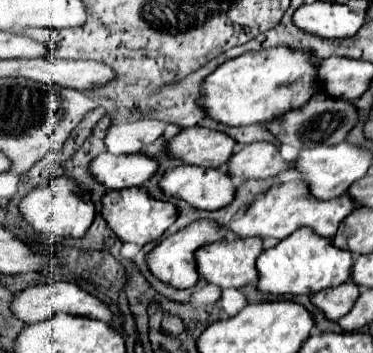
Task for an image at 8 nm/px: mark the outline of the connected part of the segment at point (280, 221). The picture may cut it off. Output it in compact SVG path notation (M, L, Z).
M293 180L287 184L277 184L277 186L269 188L263 196L259 196L249 206L247 214L241 220L231 222L229 228L231 228L231 232L235 232L241 238L247 238L247 236L269 238L269 236L273 236L273 238L281 240L281 238L287 238L289 234L293 234L297 228L309 226L317 234L321 234L325 238L333 238L339 222L343 218L347 218L355 208L357 208L357 202L353 202L353 198L349 198L349 194L343 194L341 198L333 198L329 202L317 202L309 194L309 186L305 186L305 182Z

